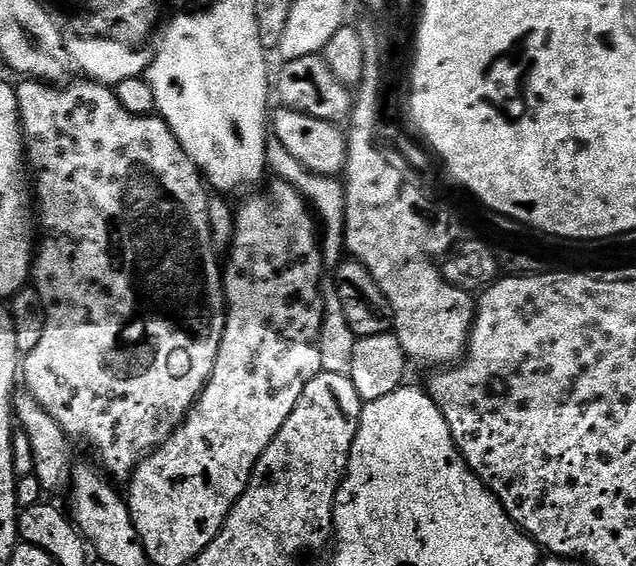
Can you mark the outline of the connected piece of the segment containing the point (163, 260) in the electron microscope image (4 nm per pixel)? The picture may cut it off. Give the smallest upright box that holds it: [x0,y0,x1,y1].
[17,80,226,479]

